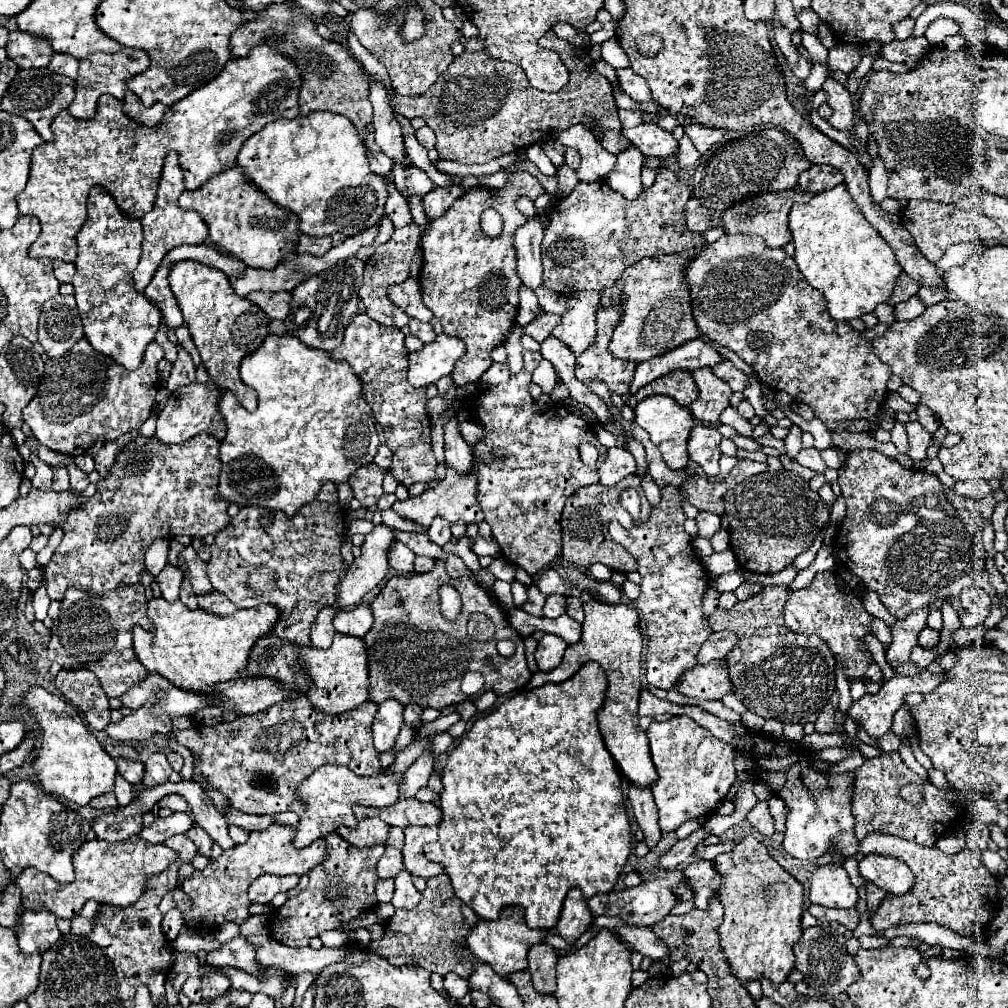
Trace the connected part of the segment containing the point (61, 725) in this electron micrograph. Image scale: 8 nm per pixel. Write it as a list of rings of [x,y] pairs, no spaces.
[[[33,688],[27,692],[25,704],[31,714],[41,724],[43,732],[43,746],[35,760],[35,770],[39,770],[37,778],[47,794],[63,796],[79,806],[89,804],[95,796],[113,792],[115,788],[115,774],[117,766],[115,760],[105,752],[93,732],[85,726],[81,714],[75,706],[67,704],[55,694],[49,694],[43,688]]]

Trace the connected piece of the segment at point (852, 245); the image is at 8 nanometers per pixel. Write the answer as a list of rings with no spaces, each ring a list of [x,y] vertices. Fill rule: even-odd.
[[[835,186],[833,190],[825,190],[817,196],[813,196],[807,204],[795,204],[789,214],[789,226],[793,234],[795,244],[795,262],[807,282],[817,288],[819,292],[825,292],[825,300],[829,302],[829,314],[835,320],[853,320],[861,318],[863,314],[869,314],[875,310],[877,304],[887,302],[893,294],[895,282],[901,274],[901,266],[895,260],[893,248],[881,238],[881,234],[865,220],[861,210],[857,208],[855,200],[849,196],[845,186]]]

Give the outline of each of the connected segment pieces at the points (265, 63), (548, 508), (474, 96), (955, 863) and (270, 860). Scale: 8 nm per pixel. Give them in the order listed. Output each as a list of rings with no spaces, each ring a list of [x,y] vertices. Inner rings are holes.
[[[261,44],[251,50],[249,58],[233,58],[225,70],[211,80],[209,84],[193,90],[187,98],[173,104],[163,116],[161,126],[147,128],[141,126],[123,112],[123,102],[109,94],[99,98],[99,110],[91,120],[73,118],[67,110],[59,112],[53,120],[53,142],[45,142],[33,150],[31,156],[31,174],[27,188],[17,196],[17,206],[21,214],[33,214],[41,222],[41,234],[31,244],[29,256],[39,258],[57,258],[65,262],[73,262],[77,254],[75,234],[81,230],[83,222],[87,220],[85,204],[89,190],[93,186],[105,188],[115,200],[119,210],[123,210],[129,218],[143,218],[155,204],[155,194],[163,170],[163,162],[171,150],[179,154],[179,166],[185,174],[185,190],[197,190],[203,186],[213,174],[221,174],[237,166],[237,154],[245,140],[259,132],[265,124],[277,118],[295,118],[299,116],[297,94],[301,86],[299,68],[285,56],[281,56],[275,48],[279,44]]]
[[[525,350],[525,366],[519,374],[511,376],[503,384],[489,386],[483,394],[467,400],[471,418],[485,428],[485,438],[473,446],[473,458],[477,462],[479,476],[479,502],[485,512],[485,522],[489,522],[493,538],[497,540],[501,550],[511,550],[511,554],[503,556],[513,564],[525,568],[531,576],[541,572],[561,552],[561,510],[565,506],[565,500],[579,488],[599,482],[597,468],[607,454],[607,448],[599,444],[593,428],[581,416],[569,412],[563,404],[551,404],[551,408],[547,408],[547,412],[543,414],[537,414],[533,410],[529,386],[531,374],[541,360],[543,358],[539,352]],[[585,440],[599,448],[599,462],[595,466],[585,466],[579,460],[579,444]]]
[[[553,30],[545,32],[539,42],[543,48],[555,50],[569,70],[569,82],[557,94],[545,94],[529,86],[521,66],[489,58],[483,50],[483,40],[473,36],[467,40],[463,54],[455,56],[455,62],[425,94],[393,94],[395,112],[405,118],[425,118],[427,126],[437,136],[435,150],[439,152],[439,158],[459,164],[483,164],[495,160],[503,154],[545,140],[549,132],[565,130],[581,122],[597,132],[621,130],[611,86],[607,78],[595,70],[595,60],[589,56],[589,48],[573,46],[557,38]]]
[[[873,832],[863,838],[857,846],[859,853],[889,855],[902,859],[917,876],[915,886],[905,896],[887,894],[877,908],[877,914],[871,918],[871,924],[877,932],[883,932],[897,924],[911,924],[911,922],[937,922],[945,928],[961,936],[975,936],[977,932],[987,932],[991,920],[999,910],[999,896],[997,896],[997,878],[987,870],[983,854],[963,848],[953,856],[945,856],[937,848],[919,846],[915,842],[903,840],[885,832]]]
[[[271,824],[265,830],[251,832],[249,840],[245,844],[237,844],[233,850],[225,850],[217,860],[211,860],[209,866],[203,872],[195,872],[191,880],[183,884],[183,890],[191,896],[193,906],[191,910],[183,912],[185,924],[197,930],[215,930],[223,922],[235,922],[243,924],[249,914],[249,898],[247,888],[249,884],[259,878],[261,874],[307,874],[317,864],[325,860],[325,842],[315,840],[307,848],[295,848],[293,846],[293,826],[283,824]]]

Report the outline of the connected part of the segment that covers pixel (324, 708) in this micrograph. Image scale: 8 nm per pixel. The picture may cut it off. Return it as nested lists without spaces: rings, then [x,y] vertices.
[[[335,634],[333,646],[327,650],[303,648],[303,646],[285,642],[283,638],[277,638],[277,636],[263,636],[257,642],[257,646],[253,648],[243,676],[269,676],[269,678],[277,678],[293,688],[295,686],[293,676],[299,670],[299,666],[311,678],[311,688],[307,692],[307,698],[313,702],[313,706],[317,710],[321,710],[325,714],[351,712],[369,700],[367,646],[365,646],[363,638],[353,638],[353,636],[345,636],[345,634]]]

